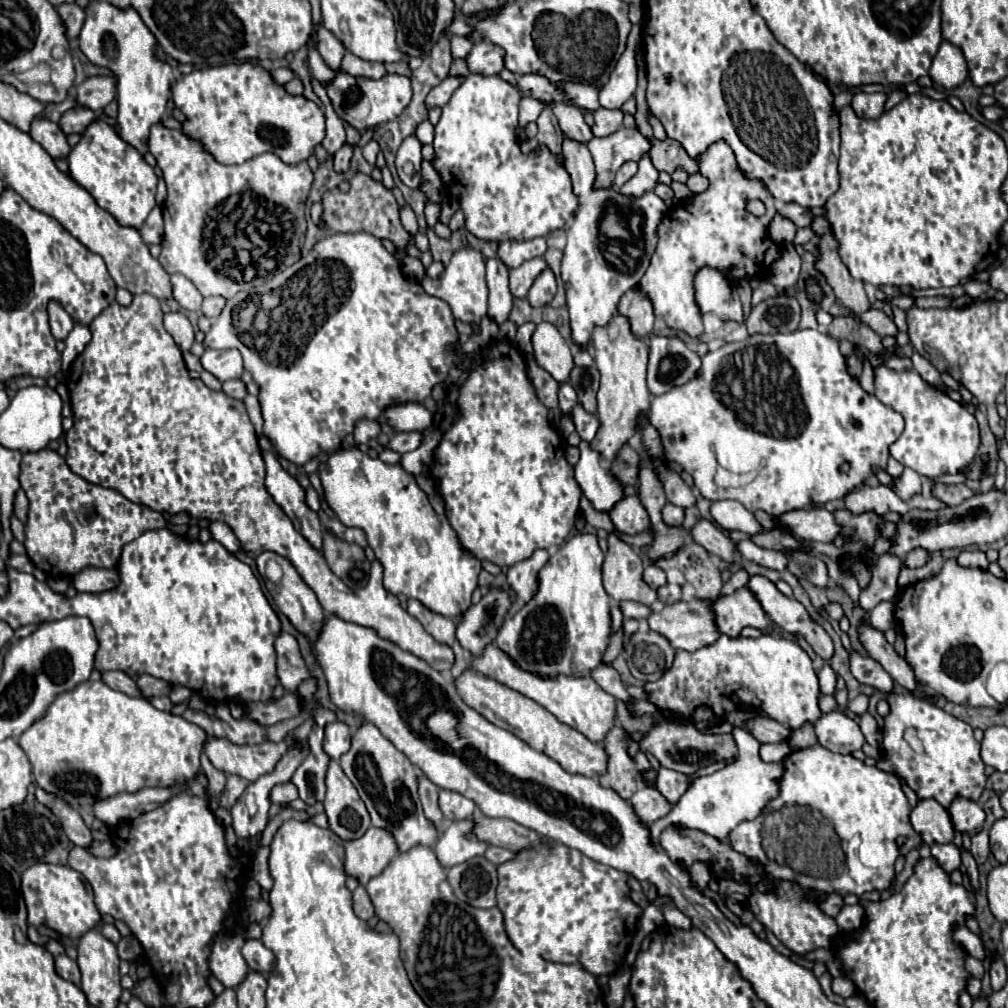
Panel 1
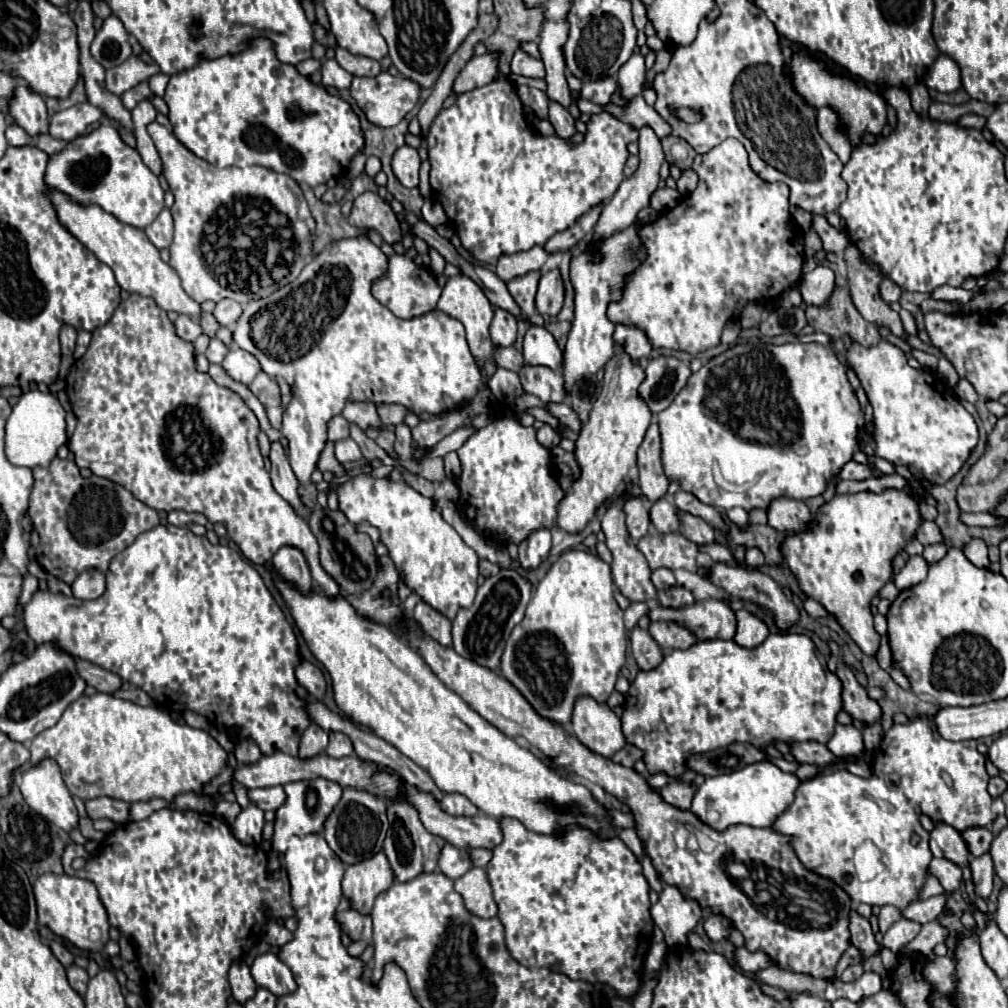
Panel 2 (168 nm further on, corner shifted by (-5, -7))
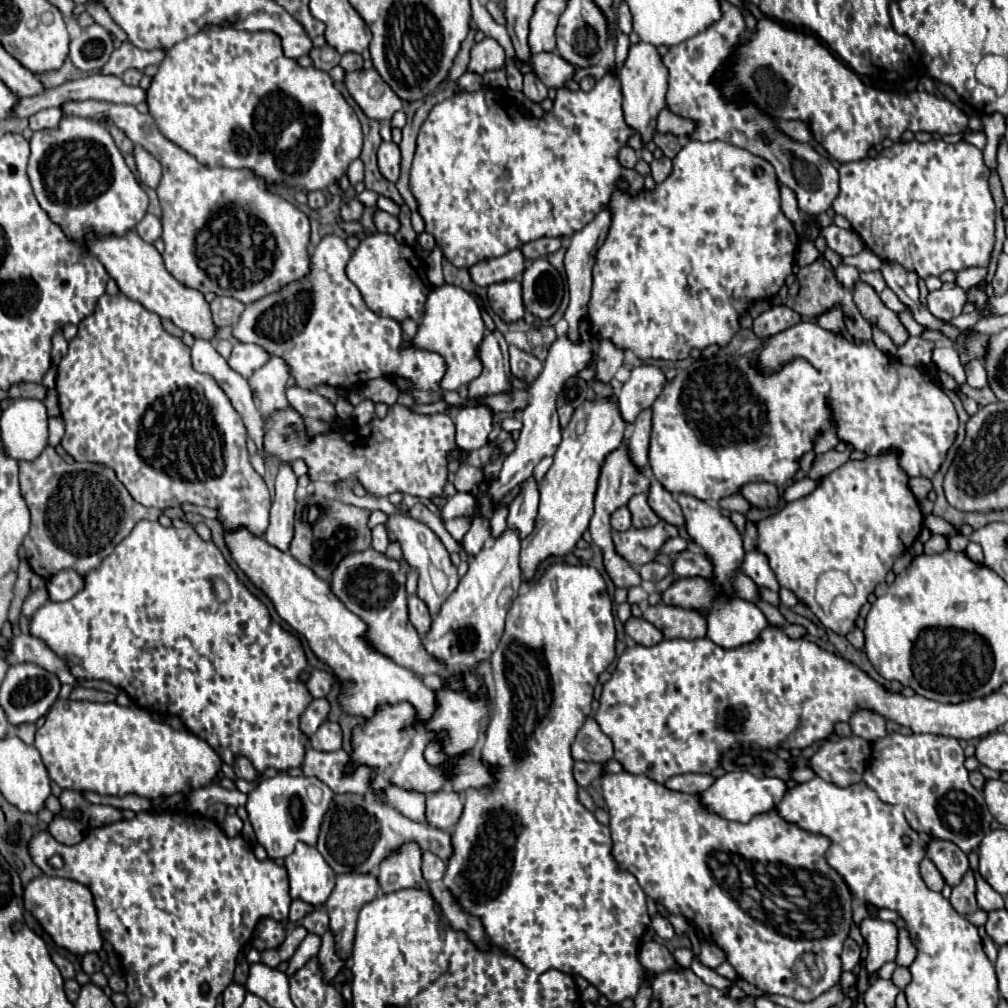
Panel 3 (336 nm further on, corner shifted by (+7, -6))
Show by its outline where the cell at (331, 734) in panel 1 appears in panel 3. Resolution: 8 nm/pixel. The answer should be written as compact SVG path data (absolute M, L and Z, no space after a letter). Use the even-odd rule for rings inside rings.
M325 721L317 733L311 737L311 747L317 751L337 751L341 749L341 727L339 723Z

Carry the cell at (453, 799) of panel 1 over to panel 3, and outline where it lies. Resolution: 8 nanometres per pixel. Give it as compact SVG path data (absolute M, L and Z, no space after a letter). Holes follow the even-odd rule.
M443 789L433 795L427 795L427 809L425 809L427 825L453 831L455 823L461 817L461 811L463 811L463 801L459 793L455 793L453 789Z

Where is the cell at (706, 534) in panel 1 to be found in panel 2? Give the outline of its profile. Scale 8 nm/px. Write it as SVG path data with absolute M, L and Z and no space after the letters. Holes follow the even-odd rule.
M679 512L679 516L681 516L681 524L683 524L683 536L687 536L697 546L715 544L715 530L703 518L683 514L683 512Z

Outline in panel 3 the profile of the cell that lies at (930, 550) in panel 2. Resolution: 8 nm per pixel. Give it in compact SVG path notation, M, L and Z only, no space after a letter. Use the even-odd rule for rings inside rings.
M933 535L927 543L925 543L925 553L927 555L935 555L935 553L943 553L949 547L949 541L945 535Z

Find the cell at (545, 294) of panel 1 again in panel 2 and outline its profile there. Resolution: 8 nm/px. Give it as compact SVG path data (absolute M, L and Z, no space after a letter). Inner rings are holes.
M551 270L543 274L539 280L539 290L535 298L535 306L539 314L557 316L563 306L563 294L565 290L563 290L563 280L561 280L559 270Z

